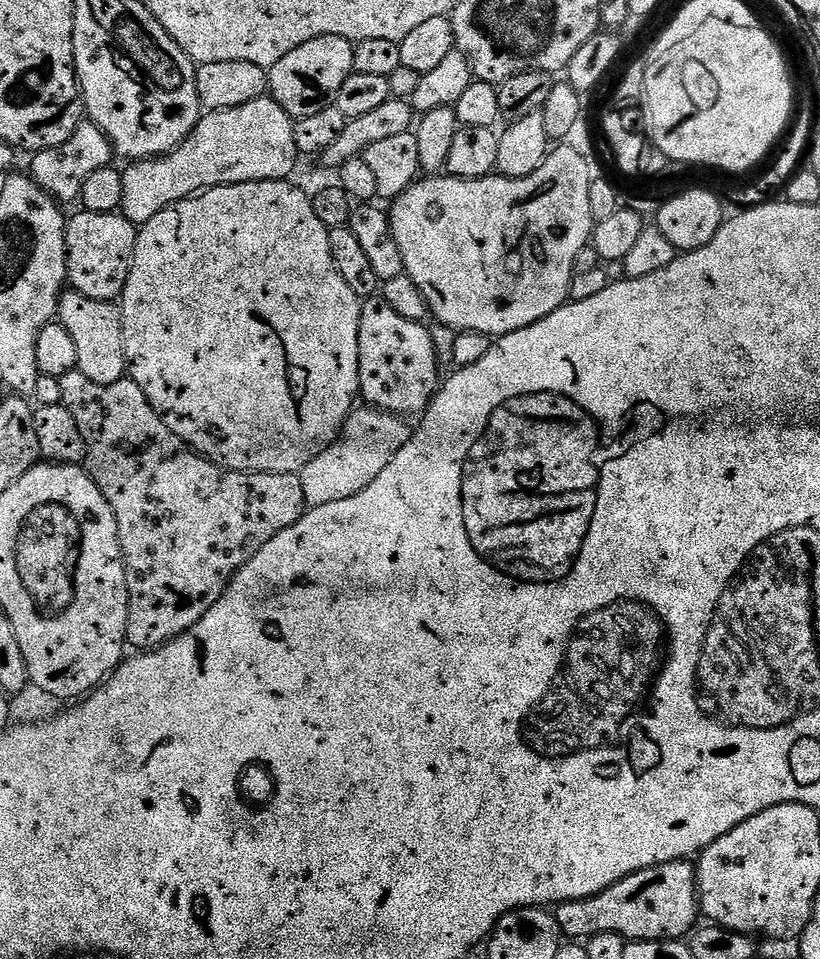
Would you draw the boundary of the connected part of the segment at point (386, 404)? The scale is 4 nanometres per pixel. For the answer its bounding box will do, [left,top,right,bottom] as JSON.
[358,298,438,418]

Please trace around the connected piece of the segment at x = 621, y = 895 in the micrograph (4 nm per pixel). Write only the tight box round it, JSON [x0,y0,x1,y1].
[554,860,697,942]

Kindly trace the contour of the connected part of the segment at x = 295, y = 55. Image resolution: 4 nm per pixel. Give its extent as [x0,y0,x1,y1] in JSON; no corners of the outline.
[267,36,353,121]

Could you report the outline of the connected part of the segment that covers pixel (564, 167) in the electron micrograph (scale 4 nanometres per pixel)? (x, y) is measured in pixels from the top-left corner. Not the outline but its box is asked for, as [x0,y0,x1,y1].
[388,146,594,338]

